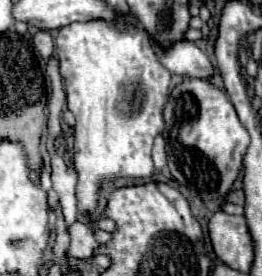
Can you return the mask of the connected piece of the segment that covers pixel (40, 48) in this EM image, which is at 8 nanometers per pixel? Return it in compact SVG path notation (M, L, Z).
M39 30L33 38L34 50L37 54L43 56L45 60L53 58L55 50L53 50L53 38L49 32L45 30Z

